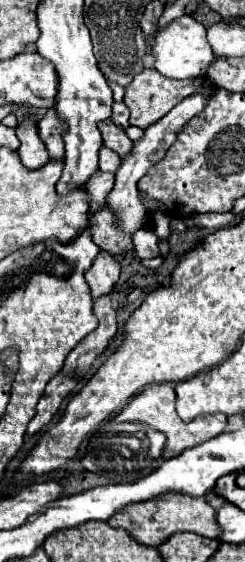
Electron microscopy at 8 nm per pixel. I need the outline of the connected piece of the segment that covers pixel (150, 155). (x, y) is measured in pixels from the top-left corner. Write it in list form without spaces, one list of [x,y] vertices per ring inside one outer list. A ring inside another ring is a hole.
[[[207,80],[207,84],[209,84],[209,88],[207,88],[205,92],[193,94],[193,96],[185,98],[183,102],[179,102],[179,104],[171,110],[171,114],[167,114],[167,116],[163,116],[159,122],[151,124],[151,126],[143,132],[143,138],[137,140],[137,142],[133,142],[133,152],[131,152],[131,156],[127,156],[127,158],[121,160],[121,166],[119,166],[119,170],[115,172],[115,188],[113,188],[113,190],[109,192],[109,196],[107,196],[107,204],[113,208],[115,216],[119,216],[119,228],[121,228],[121,230],[125,230],[125,232],[135,232],[135,230],[143,228],[143,224],[145,224],[145,220],[147,220],[147,214],[145,214],[143,202],[141,202],[139,196],[137,196],[137,182],[139,182],[139,178],[141,178],[143,174],[147,174],[147,170],[149,170],[151,166],[155,166],[155,164],[165,156],[165,152],[169,150],[169,146],[175,142],[175,136],[177,136],[177,132],[181,130],[181,126],[185,126],[187,120],[191,120],[193,116],[197,116],[197,114],[203,110],[203,106],[207,104],[207,98],[209,98],[209,96],[213,94],[213,90],[215,90],[215,86],[213,86],[209,80]]]

